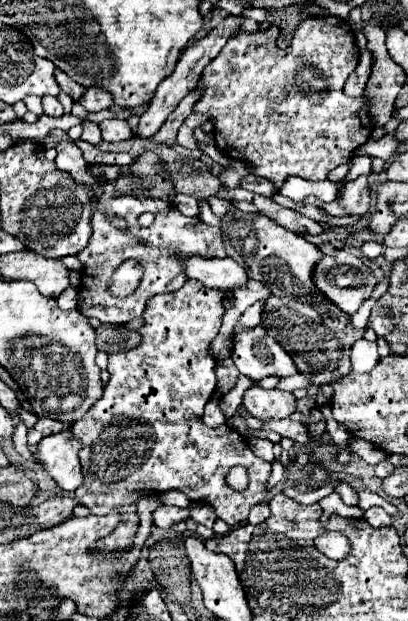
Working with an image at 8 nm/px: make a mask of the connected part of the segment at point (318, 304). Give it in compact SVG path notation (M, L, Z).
M235 210L221 220L221 232L227 256L241 264L251 280L259 280L271 290L271 296L263 306L263 322L267 334L279 340L287 354L291 354L295 366L301 374L311 378L313 386L323 386L335 380L335 376L345 376L351 370L349 356L345 354L351 346L363 338L365 328L353 328L351 316L335 308L331 300L317 290L313 282L313 272L323 252L309 244L303 236L275 224L265 216L249 216Z

